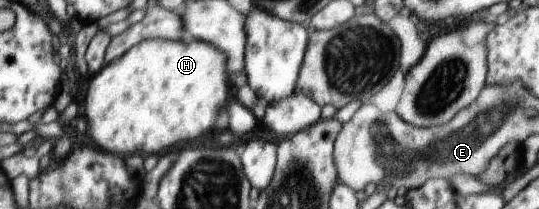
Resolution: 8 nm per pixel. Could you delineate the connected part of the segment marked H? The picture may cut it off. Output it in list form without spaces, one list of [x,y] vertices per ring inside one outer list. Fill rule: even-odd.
[[[190,37],[143,41],[92,78],[81,104],[81,112],[87,120],[87,131],[99,148],[124,158],[137,153],[160,156],[181,142],[195,140],[201,134],[215,130],[213,126],[223,107],[223,100],[227,98],[227,65],[228,55],[211,42]]]

